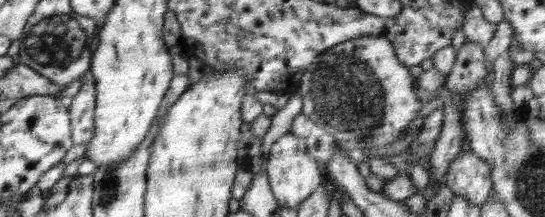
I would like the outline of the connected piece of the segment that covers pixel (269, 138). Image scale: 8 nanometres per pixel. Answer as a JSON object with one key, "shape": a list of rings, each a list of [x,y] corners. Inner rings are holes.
{"shape":[[[295,92],[290,96],[288,103],[271,117],[270,128],[263,137],[262,155],[264,155],[264,160],[262,160],[262,169],[265,168],[266,159],[269,157],[272,144],[282,136],[290,133],[292,121],[302,113],[302,107],[302,98]]]}

